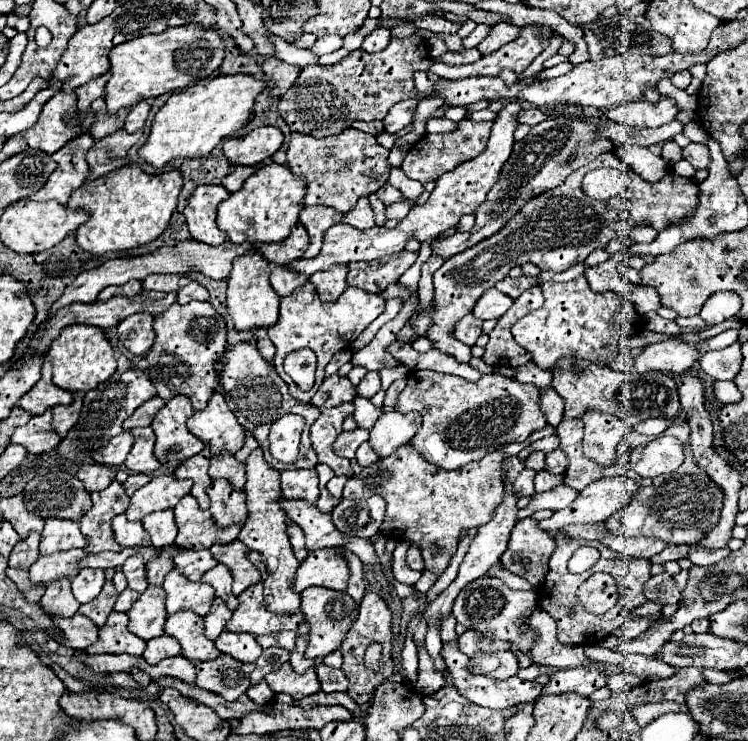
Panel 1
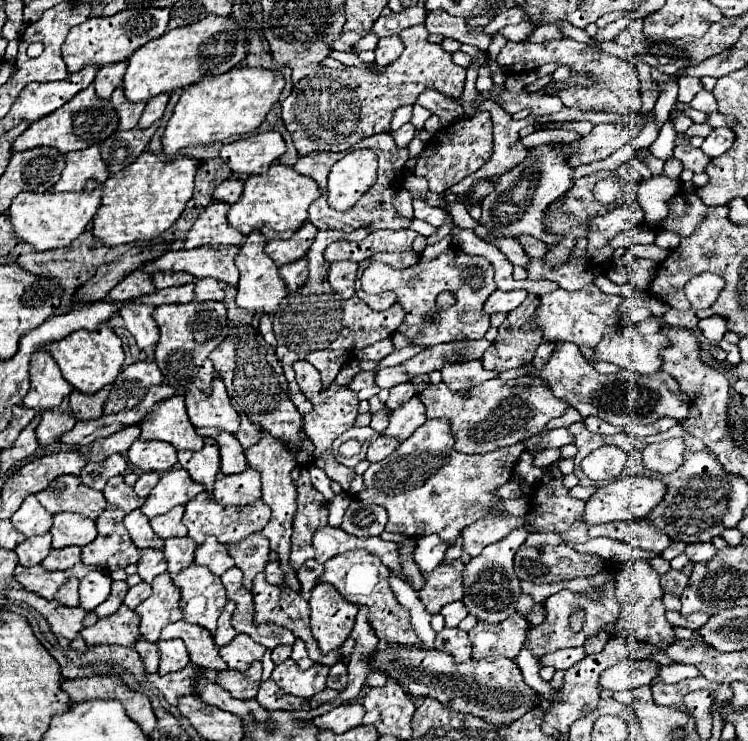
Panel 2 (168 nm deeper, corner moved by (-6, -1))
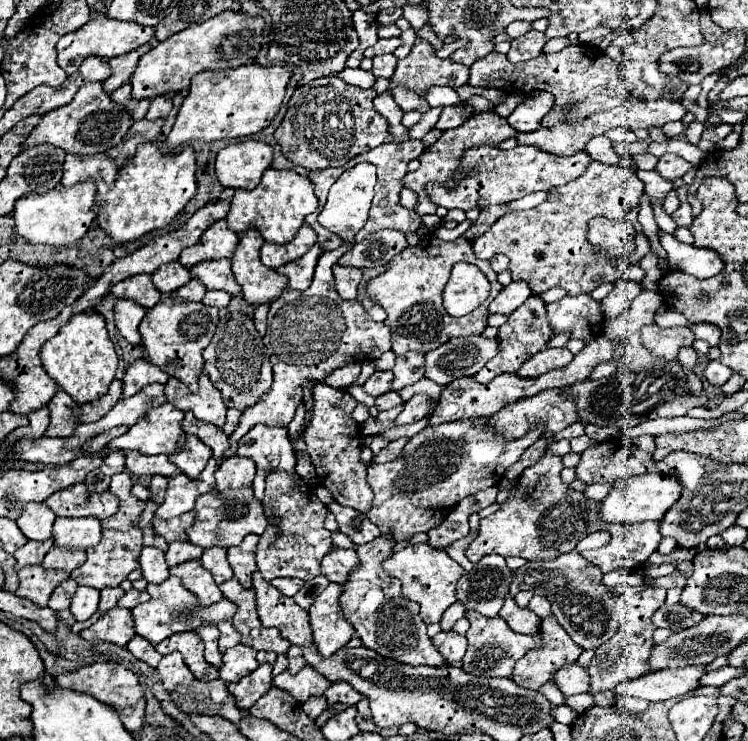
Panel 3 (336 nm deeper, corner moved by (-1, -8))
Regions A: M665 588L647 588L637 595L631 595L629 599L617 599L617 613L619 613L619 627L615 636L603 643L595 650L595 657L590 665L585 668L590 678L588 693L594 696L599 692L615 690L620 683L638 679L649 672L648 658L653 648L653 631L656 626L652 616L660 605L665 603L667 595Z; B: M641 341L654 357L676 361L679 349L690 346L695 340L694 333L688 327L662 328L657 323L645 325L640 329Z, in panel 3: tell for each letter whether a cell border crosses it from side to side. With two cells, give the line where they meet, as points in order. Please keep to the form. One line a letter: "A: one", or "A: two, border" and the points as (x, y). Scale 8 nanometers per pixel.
A: one
B: one

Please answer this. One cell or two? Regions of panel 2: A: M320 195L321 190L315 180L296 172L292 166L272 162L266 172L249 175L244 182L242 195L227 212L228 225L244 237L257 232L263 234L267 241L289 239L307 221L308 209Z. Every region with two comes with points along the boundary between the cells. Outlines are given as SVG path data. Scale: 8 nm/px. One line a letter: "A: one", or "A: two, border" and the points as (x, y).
A: one

